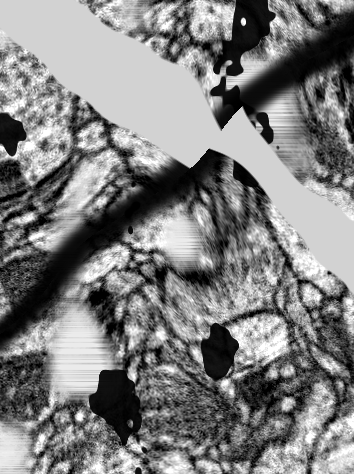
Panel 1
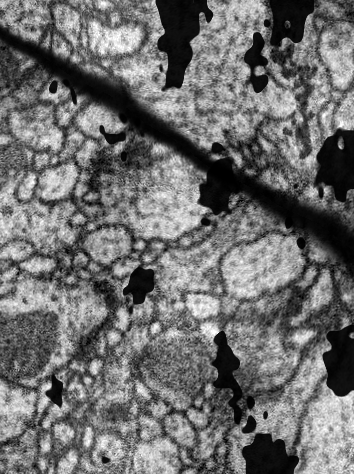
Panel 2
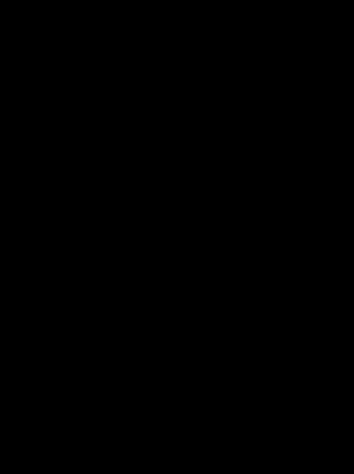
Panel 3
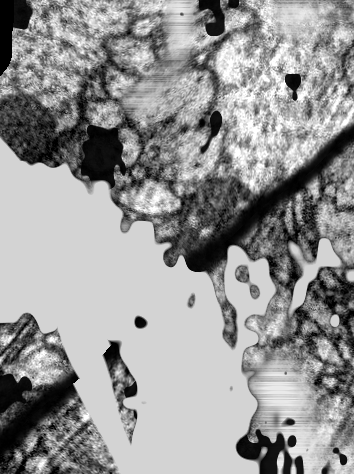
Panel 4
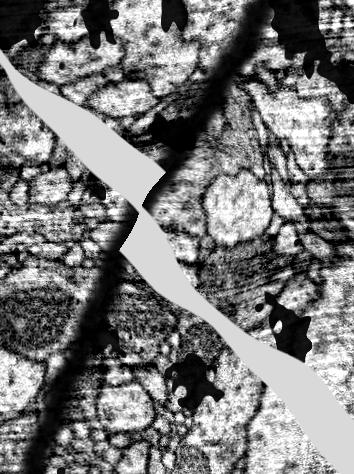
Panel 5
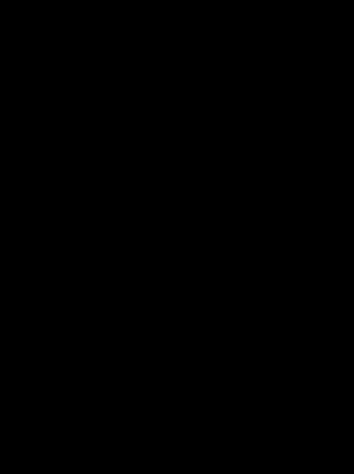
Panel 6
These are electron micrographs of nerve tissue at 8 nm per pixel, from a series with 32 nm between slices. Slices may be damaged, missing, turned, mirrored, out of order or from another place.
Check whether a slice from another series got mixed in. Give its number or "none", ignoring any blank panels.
none

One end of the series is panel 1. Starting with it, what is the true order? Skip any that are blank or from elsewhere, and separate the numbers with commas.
1, 2, 5, 4

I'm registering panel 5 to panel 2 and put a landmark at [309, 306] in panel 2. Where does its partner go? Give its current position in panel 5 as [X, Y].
[277, 252]

